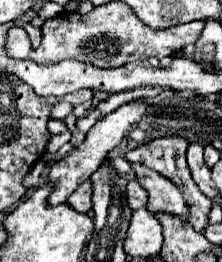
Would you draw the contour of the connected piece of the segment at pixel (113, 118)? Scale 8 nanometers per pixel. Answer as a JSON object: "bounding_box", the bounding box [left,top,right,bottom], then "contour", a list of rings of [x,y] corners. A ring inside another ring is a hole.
{"bounding_box":[47,102,149,206],"contour":[[[127,102],[127,104],[123,104],[121,108],[117,108],[115,112],[107,114],[101,122],[95,122],[95,126],[87,132],[87,138],[83,140],[83,144],[77,146],[77,148],[73,148],[63,160],[57,160],[57,162],[51,166],[47,180],[53,184],[53,192],[51,192],[51,198],[47,198],[47,204],[49,204],[49,206],[59,206],[61,202],[65,202],[65,200],[69,198],[69,194],[73,194],[73,190],[75,190],[81,182],[89,180],[89,176],[101,166],[103,158],[105,158],[115,146],[121,144],[121,140],[125,138],[125,134],[127,134],[133,126],[137,126],[137,122],[143,118],[143,114],[147,112],[147,108],[149,108],[149,106],[145,106],[143,102]]]}

